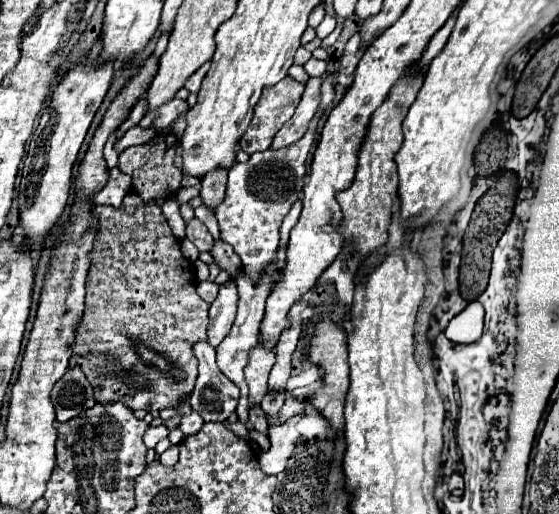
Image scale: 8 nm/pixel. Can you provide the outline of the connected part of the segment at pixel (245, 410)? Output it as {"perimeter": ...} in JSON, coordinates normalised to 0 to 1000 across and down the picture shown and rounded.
{"perimeter":[[[485,508],[481,516],[474,516],[474,531],[467,531],[467,547],[456,551],[438,527],[424,531],[420,535],[420,547],[424,547],[424,562],[428,562],[428,597],[424,597],[424,617],[420,617],[420,628],[410,644],[410,652],[395,663],[395,671],[388,675],[388,710],[395,714],[399,730],[410,733],[424,753],[429,757],[429,776],[422,796],[426,817],[433,823],[440,823],[445,815],[445,782],[444,767],[445,759],[438,749],[438,737],[435,737],[435,714],[442,710],[442,695],[445,695],[445,683],[449,675],[460,671],[460,648],[463,648],[463,632],[467,632],[467,621],[474,613],[474,582],[481,578],[485,562],[488,562],[488,547],[492,547],[492,512]]]}

